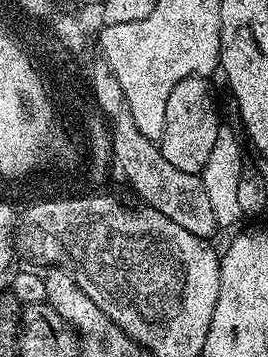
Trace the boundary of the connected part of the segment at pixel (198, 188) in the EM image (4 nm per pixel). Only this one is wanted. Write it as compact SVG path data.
M96 62L92 66L89 92L95 101L96 109L102 113L104 120L109 122L114 167L123 171L124 178L143 199L140 201L143 201L146 207L165 214L165 218L177 222L177 226L185 226L189 234L211 238L211 235L217 231L217 225L213 206L209 202L209 194L205 190L202 179L193 173L177 170L162 156L160 145L156 141L145 138L145 134L137 130L137 122L133 122L133 114L125 98L125 90L121 90L121 82L117 82L113 70L109 70L107 64Z

